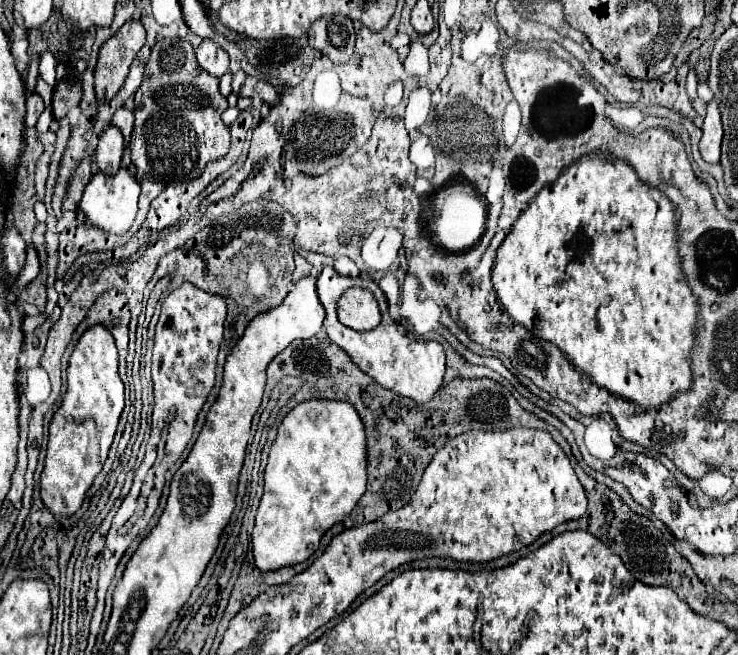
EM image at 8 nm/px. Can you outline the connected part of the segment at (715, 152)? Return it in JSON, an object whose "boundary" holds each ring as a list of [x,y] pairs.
{"boundary":[[[716,100],[708,102],[708,112],[702,124],[702,140],[700,140],[700,154],[706,162],[716,164],[720,162],[720,144],[722,144],[722,120],[720,120],[720,108]]]}

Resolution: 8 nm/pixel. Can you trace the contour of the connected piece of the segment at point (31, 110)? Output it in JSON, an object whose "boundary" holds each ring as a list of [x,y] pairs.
{"boundary":[[[32,92],[26,100],[26,126],[32,128],[42,112],[44,112],[44,100],[42,100],[42,96]]]}

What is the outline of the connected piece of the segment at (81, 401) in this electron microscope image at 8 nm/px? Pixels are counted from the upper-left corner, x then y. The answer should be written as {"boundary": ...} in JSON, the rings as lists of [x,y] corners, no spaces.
{"boundary":[[[106,326],[88,328],[68,360],[68,390],[62,406],[50,420],[44,470],[40,474],[42,502],[52,514],[72,516],[86,498],[96,474],[102,470],[114,440],[118,416],[124,408],[124,384],[118,376],[118,350]]]}

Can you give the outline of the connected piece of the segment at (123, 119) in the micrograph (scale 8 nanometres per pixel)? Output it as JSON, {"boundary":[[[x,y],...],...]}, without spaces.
{"boundary":[[[122,106],[122,108],[118,108],[116,112],[114,112],[114,116],[112,116],[112,124],[116,126],[120,126],[120,130],[122,130],[122,134],[124,134],[124,142],[126,142],[126,146],[130,144],[130,134],[132,134],[132,128],[134,128],[134,112],[132,110],[128,110],[126,106]]]}

